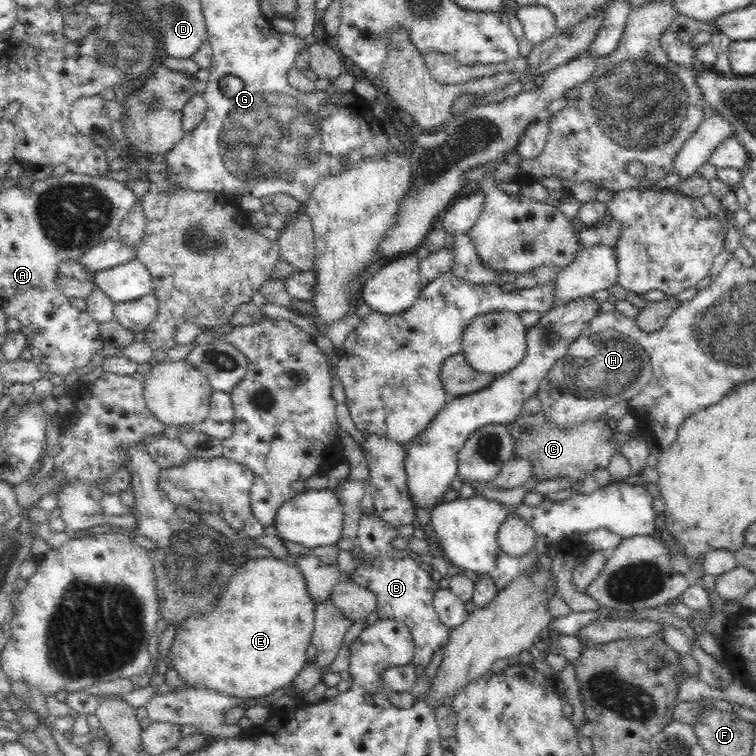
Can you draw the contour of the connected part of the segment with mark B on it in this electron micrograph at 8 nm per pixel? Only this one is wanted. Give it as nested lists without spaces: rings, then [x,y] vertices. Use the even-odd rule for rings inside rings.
[[[362,511],[360,526],[358,526],[359,548],[363,554],[363,561],[350,574],[352,581],[368,588],[376,594],[376,612],[380,619],[396,619],[406,623],[414,639],[415,652],[412,656],[412,665],[420,664],[426,668],[434,651],[445,644],[449,639],[450,628],[437,615],[433,605],[438,585],[431,578],[428,571],[422,569],[409,556],[399,559],[392,558],[395,551],[392,540],[398,538],[398,528],[386,524],[380,517],[368,515]]]

